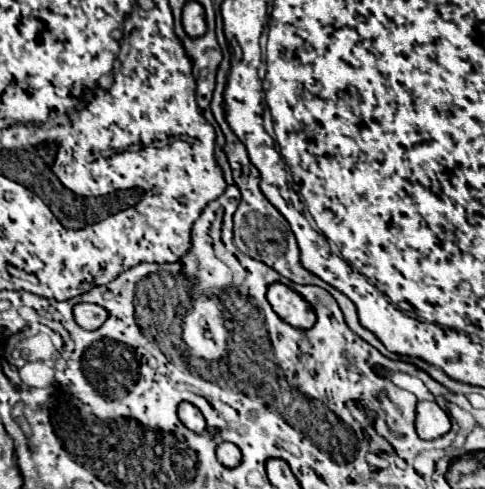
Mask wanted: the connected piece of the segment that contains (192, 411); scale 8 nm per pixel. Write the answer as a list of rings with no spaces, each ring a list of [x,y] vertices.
[[[181,402],[177,414],[179,414],[179,420],[181,420],[189,430],[193,430],[195,434],[201,434],[201,432],[205,430],[205,418],[203,418],[203,414],[201,414],[193,404]]]

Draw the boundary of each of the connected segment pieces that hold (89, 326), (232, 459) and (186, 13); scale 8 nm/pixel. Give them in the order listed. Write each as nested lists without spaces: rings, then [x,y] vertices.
[[[77,304],[73,308],[75,322],[85,330],[97,330],[109,318],[109,312],[99,304]]]
[[[223,442],[217,446],[217,458],[225,468],[235,468],[241,462],[241,450],[231,442]]]
[[[185,4],[183,14],[181,14],[181,24],[187,36],[199,38],[205,34],[205,12],[201,4]]]

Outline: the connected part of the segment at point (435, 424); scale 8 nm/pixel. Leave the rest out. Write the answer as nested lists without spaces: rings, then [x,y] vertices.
[[[421,400],[417,404],[417,420],[415,420],[415,428],[419,438],[423,440],[435,440],[441,438],[449,432],[451,422],[449,422],[449,414],[439,408],[433,400]]]

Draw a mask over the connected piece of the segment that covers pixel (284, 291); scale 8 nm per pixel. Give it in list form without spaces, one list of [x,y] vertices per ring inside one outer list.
[[[271,284],[267,290],[267,300],[273,308],[273,312],[287,322],[289,326],[297,328],[297,330],[307,330],[315,324],[315,312],[309,308],[309,304],[291,288],[287,288],[285,284]]]

